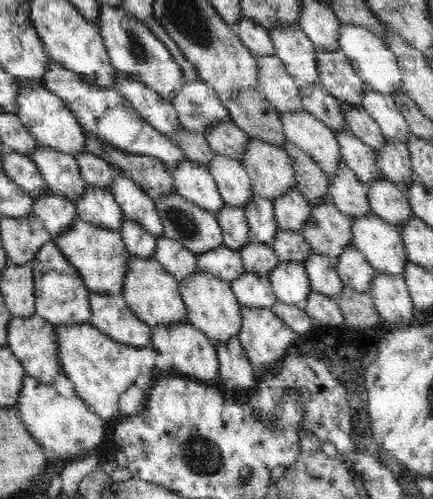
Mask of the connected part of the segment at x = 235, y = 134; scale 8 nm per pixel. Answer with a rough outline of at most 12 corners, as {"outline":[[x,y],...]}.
{"outline":[[231,121],[204,138],[215,153],[240,161],[251,136]]}

